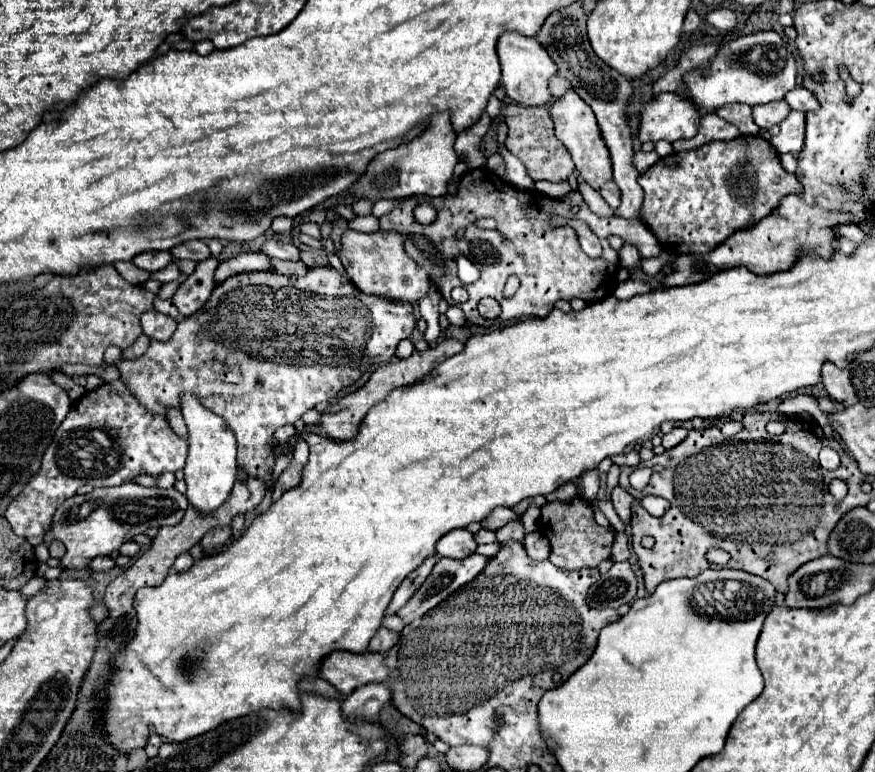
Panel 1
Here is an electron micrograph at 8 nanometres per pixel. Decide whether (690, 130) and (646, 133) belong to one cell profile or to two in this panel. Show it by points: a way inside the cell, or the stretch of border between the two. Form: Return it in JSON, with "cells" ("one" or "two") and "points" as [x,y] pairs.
{"cells":"one","points":[[679,120]]}

